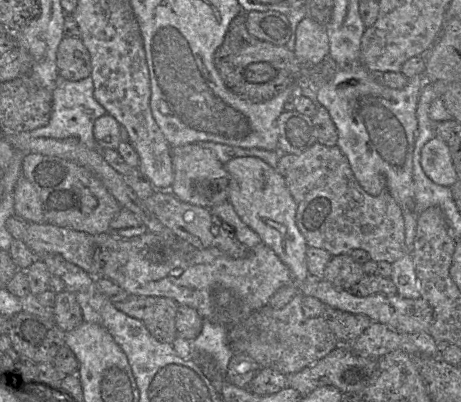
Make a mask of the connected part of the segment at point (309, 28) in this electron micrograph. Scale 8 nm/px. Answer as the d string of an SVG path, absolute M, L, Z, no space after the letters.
M310 17L299 22L295 37L294 54L300 60L317 64L329 55L326 28Z

